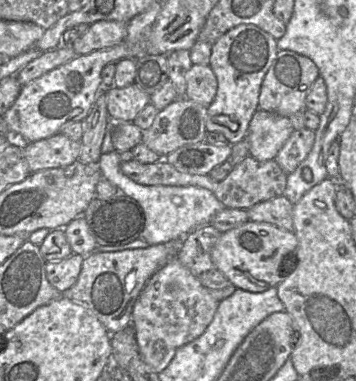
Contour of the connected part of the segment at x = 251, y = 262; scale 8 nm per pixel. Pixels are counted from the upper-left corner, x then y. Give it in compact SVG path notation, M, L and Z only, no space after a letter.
M247 221L242 225L239 225L236 228L233 228L227 232L224 232L221 234L220 238L217 240L215 243L214 247L211 250L211 260L214 264L214 266L237 288L240 290L244 290L247 292L251 293L262 293L267 291L268 289L275 287L287 276L289 276L296 268L296 263L295 266L287 273L281 274L280 273L280 265L283 262L284 258L286 255L295 252L296 248L298 245L298 240L293 232L288 232L286 230L283 230L281 228L278 228L274 225L271 225L269 223L264 223L264 222L252 222L252 221Z

